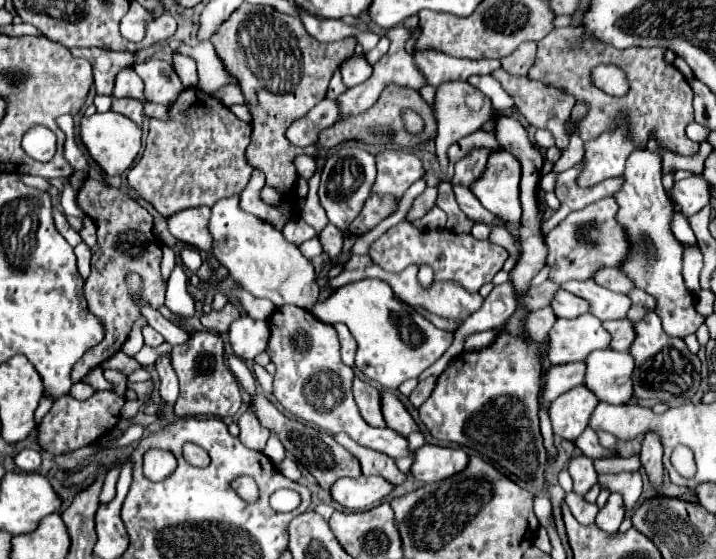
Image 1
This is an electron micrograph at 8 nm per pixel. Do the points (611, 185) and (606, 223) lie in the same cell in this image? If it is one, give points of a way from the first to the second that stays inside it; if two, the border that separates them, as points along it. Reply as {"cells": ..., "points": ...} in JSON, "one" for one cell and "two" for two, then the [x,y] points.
{"cells":"two","points":[[545,234],[548,234],[554,227],[557,227],[558,223],[563,221],[572,211],[583,209],[606,197],[614,196]]}

